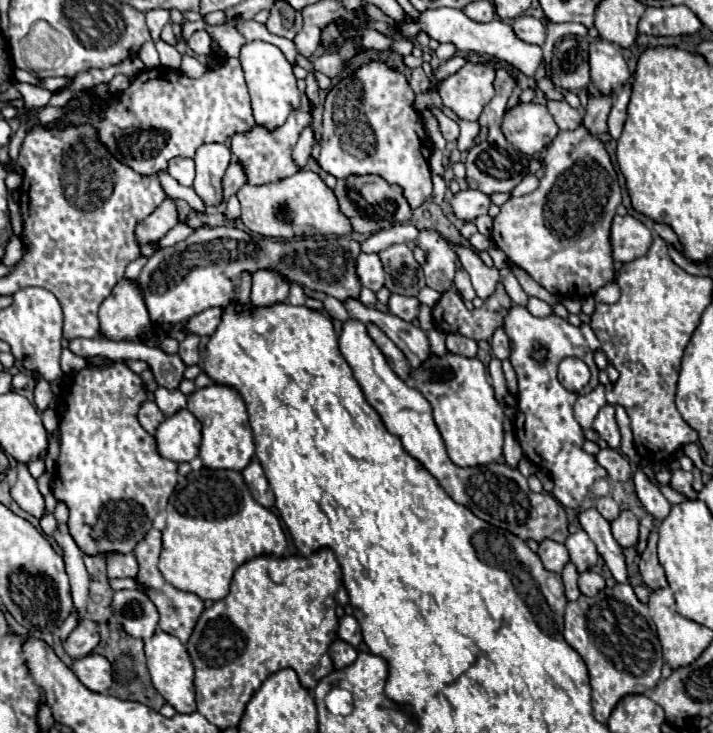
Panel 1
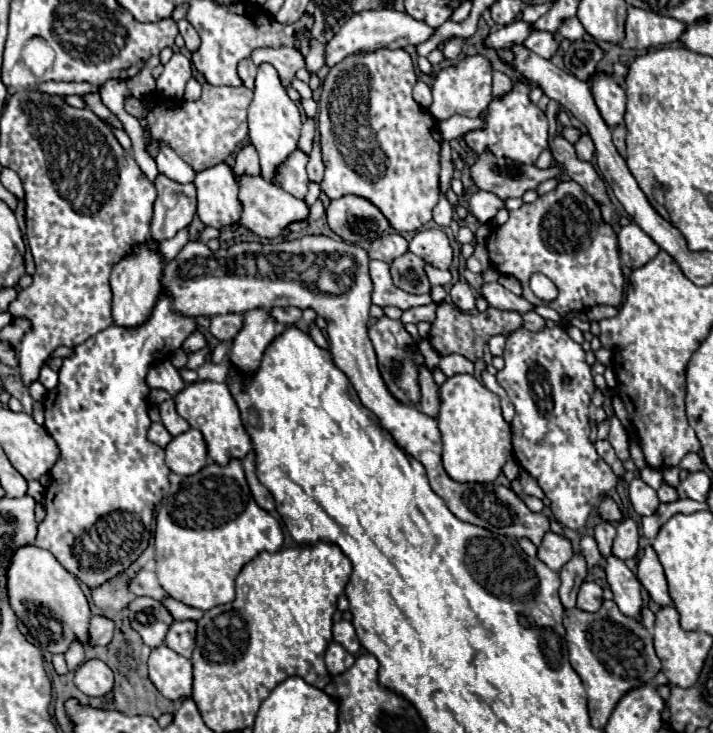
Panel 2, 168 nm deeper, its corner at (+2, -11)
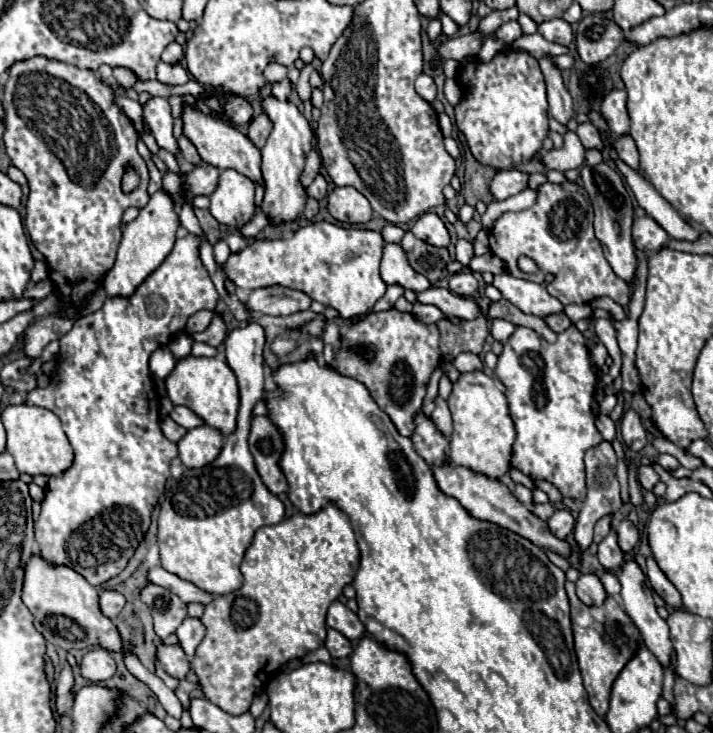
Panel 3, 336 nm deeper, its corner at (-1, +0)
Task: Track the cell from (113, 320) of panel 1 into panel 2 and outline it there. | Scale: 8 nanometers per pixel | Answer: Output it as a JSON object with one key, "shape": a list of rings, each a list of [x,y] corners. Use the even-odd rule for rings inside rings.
{"shape":[[[144,241],[132,247],[128,255],[124,255],[112,269],[110,287],[112,287],[112,319],[122,327],[136,327],[150,317],[150,311],[160,295],[160,281],[164,271],[164,255],[158,249],[158,241]]]}

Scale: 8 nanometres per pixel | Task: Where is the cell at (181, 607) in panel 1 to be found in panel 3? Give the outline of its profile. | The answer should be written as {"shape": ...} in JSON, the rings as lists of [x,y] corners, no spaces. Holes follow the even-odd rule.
{"shape":[[[185,618],[181,622],[181,626],[177,628],[177,638],[179,638],[179,644],[181,648],[185,650],[185,654],[191,658],[195,654],[195,648],[201,644],[203,636],[205,636],[205,626],[201,624],[199,618]]]}

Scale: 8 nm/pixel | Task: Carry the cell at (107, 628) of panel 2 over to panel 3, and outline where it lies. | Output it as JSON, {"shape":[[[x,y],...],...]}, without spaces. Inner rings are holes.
{"shape":[[[115,590],[101,592],[101,596],[99,596],[99,608],[101,608],[101,612],[109,620],[117,618],[117,614],[123,610],[123,606],[125,606],[125,598],[119,592],[115,592]]]}

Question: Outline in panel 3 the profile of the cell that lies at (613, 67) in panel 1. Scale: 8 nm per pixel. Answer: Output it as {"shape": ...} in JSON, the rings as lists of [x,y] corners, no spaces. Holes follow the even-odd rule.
{"shape":[[[611,90],[601,104],[601,112],[609,124],[609,130],[615,136],[629,132],[629,114],[627,114],[627,92],[625,90]]]}

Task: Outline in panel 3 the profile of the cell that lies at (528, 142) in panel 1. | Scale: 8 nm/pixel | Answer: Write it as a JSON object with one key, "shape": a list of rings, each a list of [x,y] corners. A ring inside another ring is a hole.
{"shape":[[[503,50],[487,64],[479,64],[473,60],[469,66],[459,68],[457,82],[461,84],[465,96],[463,96],[463,102],[455,106],[455,124],[459,118],[457,128],[465,134],[473,156],[481,164],[503,170],[521,162],[529,162],[533,156],[537,156],[543,140],[549,134],[549,126],[547,126],[547,96],[545,96],[543,74],[541,74],[539,62],[533,56],[525,52]]]}

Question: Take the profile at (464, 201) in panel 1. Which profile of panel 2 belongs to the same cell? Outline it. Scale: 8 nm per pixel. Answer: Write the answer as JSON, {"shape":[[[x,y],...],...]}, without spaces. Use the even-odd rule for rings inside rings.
{"shape":[[[478,191],[470,197],[470,213],[480,221],[480,223],[488,223],[490,219],[496,217],[496,213],[504,207],[504,199],[500,199],[498,195],[490,193],[490,191]]]}

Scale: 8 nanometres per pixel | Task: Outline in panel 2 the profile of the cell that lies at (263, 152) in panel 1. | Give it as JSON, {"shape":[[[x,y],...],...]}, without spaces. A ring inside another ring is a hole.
{"shape":[[[294,151],[288,163],[280,167],[280,175],[276,175],[276,185],[280,185],[284,191],[294,195],[296,199],[304,199],[308,191],[310,181],[306,175],[306,163],[308,163],[308,155],[304,151]]]}

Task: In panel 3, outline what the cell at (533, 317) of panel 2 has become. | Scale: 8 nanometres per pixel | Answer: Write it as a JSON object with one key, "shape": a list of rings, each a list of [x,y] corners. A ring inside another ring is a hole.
{"shape":[[[555,314],[555,316],[545,316],[543,318],[545,324],[553,330],[553,332],[563,332],[565,328],[571,326],[571,320],[565,314]]]}

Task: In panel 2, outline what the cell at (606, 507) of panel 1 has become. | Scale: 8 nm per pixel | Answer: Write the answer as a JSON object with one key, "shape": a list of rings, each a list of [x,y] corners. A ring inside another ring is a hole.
{"shape":[[[600,523],[596,527],[594,537],[598,541],[598,547],[600,547],[602,557],[610,557],[612,555],[612,541],[616,537],[616,527],[612,523]]]}

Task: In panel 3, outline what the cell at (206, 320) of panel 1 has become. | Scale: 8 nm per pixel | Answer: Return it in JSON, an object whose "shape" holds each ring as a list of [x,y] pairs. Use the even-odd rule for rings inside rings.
{"shape":[[[283,286],[273,288],[259,288],[253,290],[245,302],[249,312],[269,314],[269,316],[289,316],[301,310],[307,310],[311,298],[299,290],[289,290]]]}

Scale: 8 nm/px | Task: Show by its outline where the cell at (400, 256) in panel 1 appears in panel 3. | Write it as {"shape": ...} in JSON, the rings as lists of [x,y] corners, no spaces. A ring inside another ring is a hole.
{"shape":[[[405,232],[401,246],[407,254],[411,268],[415,268],[415,272],[427,276],[427,280],[431,284],[435,284],[439,280],[441,272],[445,270],[447,262],[451,260],[445,248],[435,248],[435,246],[415,238],[411,232]]]}

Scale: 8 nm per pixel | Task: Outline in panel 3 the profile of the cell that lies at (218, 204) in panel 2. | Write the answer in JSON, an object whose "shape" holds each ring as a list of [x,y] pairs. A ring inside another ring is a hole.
{"shape":[[[221,170],[219,184],[209,196],[209,212],[217,222],[231,228],[239,228],[247,224],[255,214],[253,194],[255,184],[247,176],[235,170]]]}

